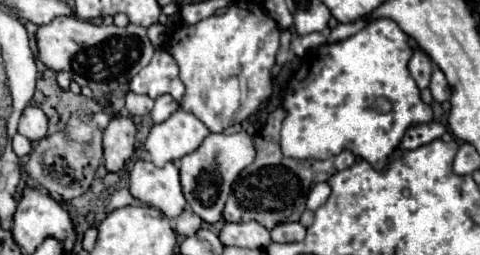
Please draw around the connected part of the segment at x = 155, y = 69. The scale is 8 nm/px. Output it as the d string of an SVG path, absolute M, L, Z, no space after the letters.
M158 49L154 59L130 81L130 91L150 95L152 99L170 93L180 104L185 86L178 77L178 65L174 63L174 57L168 51Z

